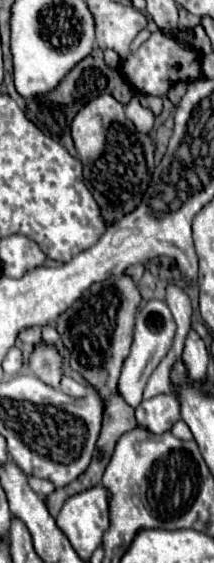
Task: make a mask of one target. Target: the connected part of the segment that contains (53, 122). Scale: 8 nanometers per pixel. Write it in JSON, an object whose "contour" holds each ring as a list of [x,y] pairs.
{"contour":[[[95,47],[93,53],[89,53],[89,57],[81,59],[61,81],[61,85],[57,85],[53,91],[41,95],[41,97],[35,97],[35,99],[27,99],[27,105],[25,105],[25,115],[31,123],[35,123],[45,135],[53,137],[55,141],[59,141],[73,157],[77,157],[77,151],[73,147],[73,139],[71,139],[71,121],[73,117],[77,115],[77,111],[87,105],[93,97],[99,97],[101,93],[107,93],[107,91],[117,91],[117,95],[125,97],[125,99],[117,99],[119,103],[127,103],[131,99],[131,89],[127,83],[123,83],[119,71],[111,69],[107,63],[105,63],[105,57],[103,57],[103,49]]]}

